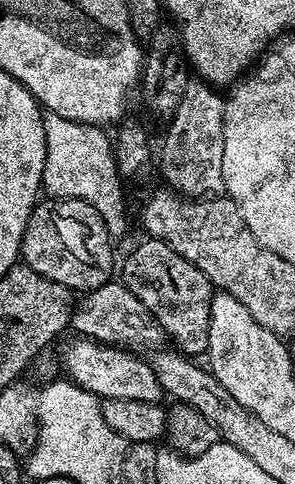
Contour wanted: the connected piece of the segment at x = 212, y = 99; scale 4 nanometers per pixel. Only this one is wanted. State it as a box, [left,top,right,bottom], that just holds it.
[162,77,225,199]

